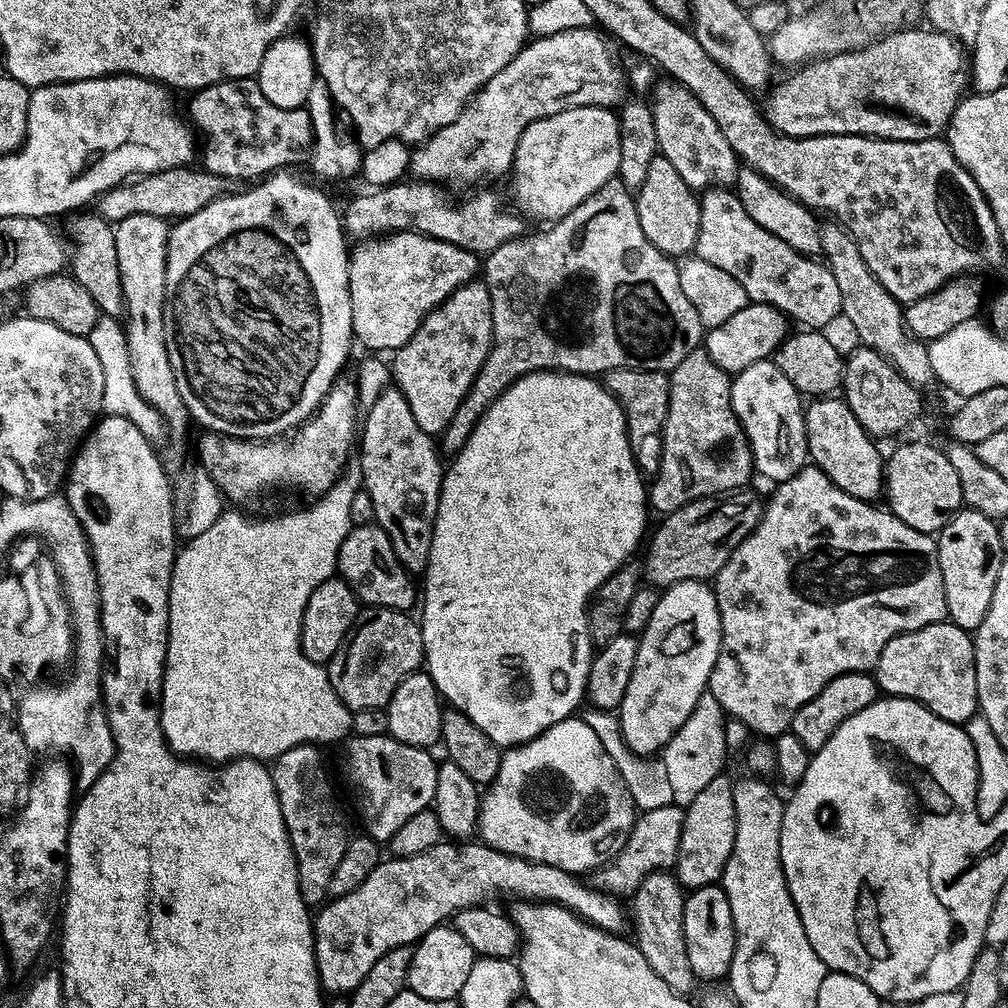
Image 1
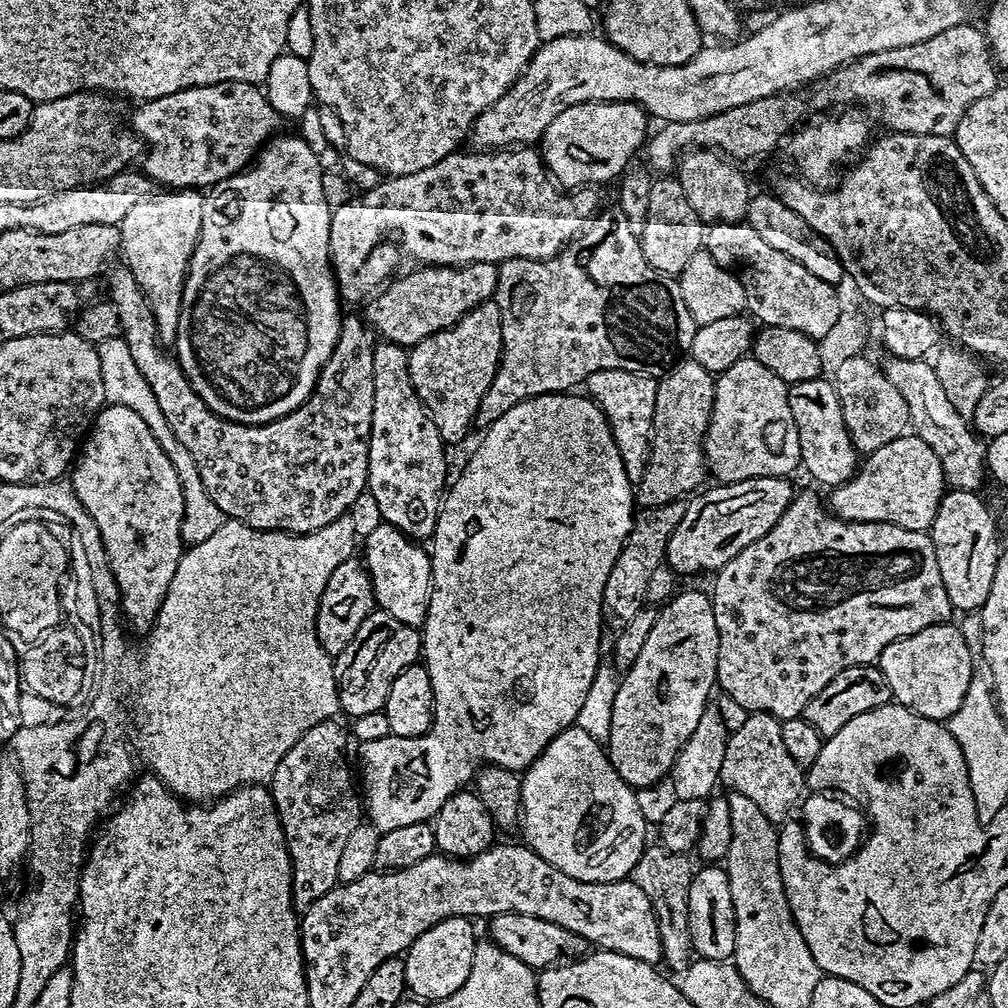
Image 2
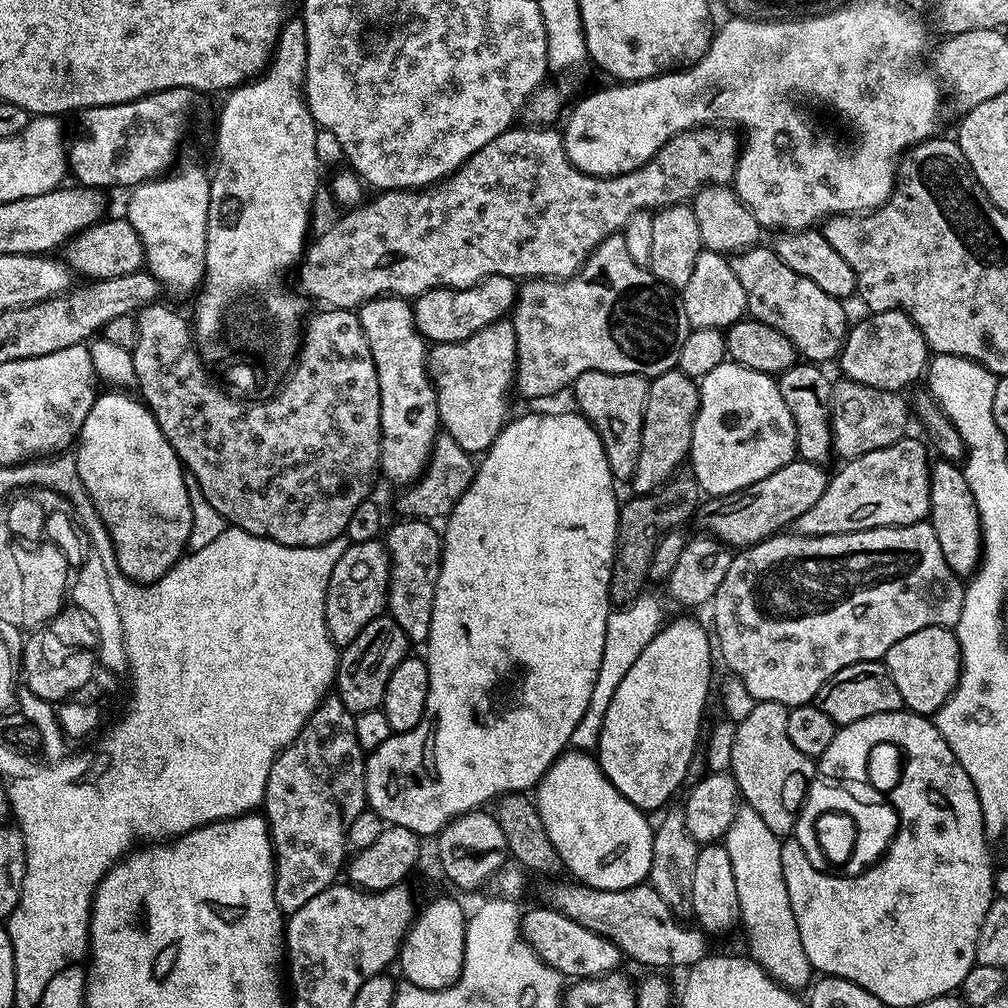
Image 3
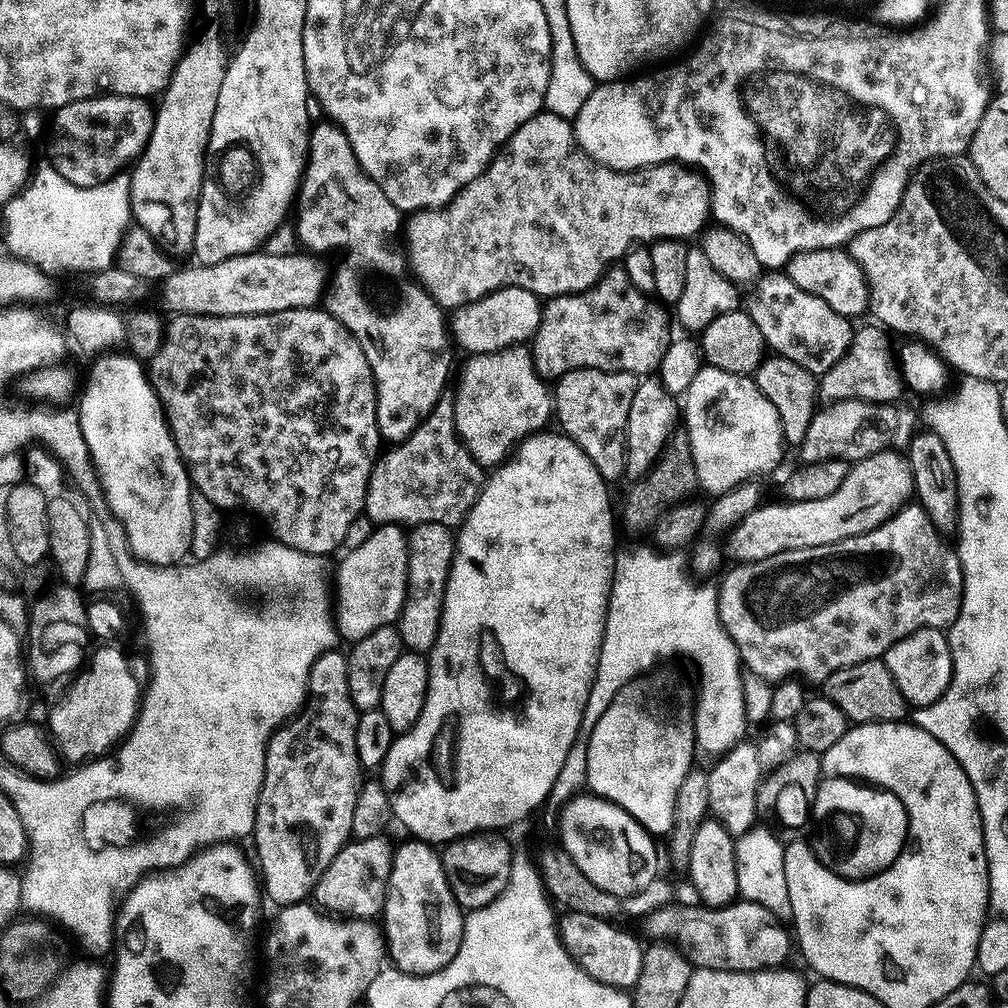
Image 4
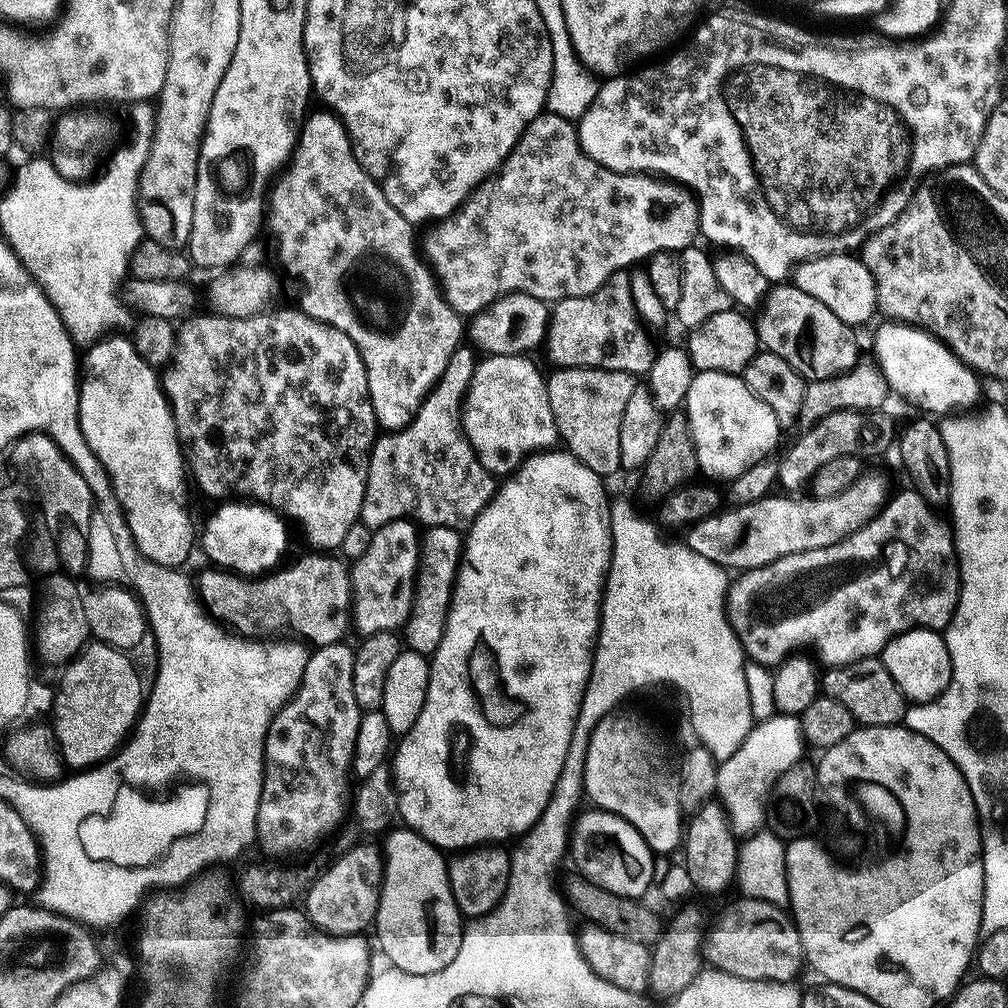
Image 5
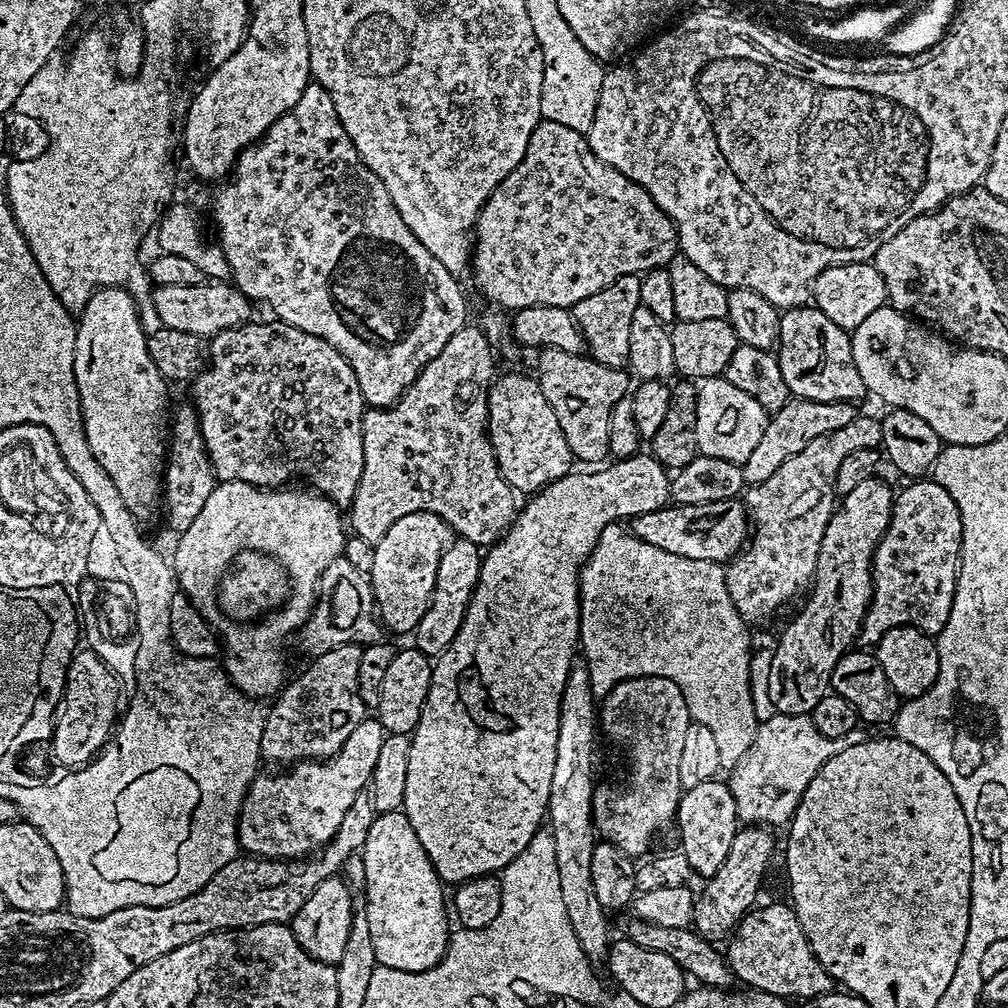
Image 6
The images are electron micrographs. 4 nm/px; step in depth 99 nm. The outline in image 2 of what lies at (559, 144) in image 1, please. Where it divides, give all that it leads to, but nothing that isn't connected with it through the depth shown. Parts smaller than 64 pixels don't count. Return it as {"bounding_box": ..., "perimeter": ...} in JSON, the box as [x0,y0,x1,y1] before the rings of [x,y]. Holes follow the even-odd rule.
{"bounding_box":[538,100,650,189],"perimeter":[[[603,100],[597,104],[570,106],[570,110],[562,110],[562,114],[546,126],[544,135],[538,141],[538,151],[552,179],[565,189],[601,186],[607,180],[615,181],[633,161],[632,155],[639,148],[641,151],[649,131],[648,123],[650,120],[644,109],[626,100]]]}

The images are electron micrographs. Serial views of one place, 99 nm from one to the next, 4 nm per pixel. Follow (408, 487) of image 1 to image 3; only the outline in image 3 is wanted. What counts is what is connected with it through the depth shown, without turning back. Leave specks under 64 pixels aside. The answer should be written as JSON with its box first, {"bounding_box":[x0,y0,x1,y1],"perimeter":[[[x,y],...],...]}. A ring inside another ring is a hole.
{"bounding_box":[358,296,440,486],"perimeter":[[[378,296],[360,305],[358,315],[366,342],[370,342],[370,354],[378,374],[380,391],[380,472],[399,486],[407,486],[424,473],[432,456],[432,444],[440,428],[440,415],[436,401],[436,388],[428,375],[428,350],[424,335],[418,330],[412,313],[413,305],[403,296]]]}

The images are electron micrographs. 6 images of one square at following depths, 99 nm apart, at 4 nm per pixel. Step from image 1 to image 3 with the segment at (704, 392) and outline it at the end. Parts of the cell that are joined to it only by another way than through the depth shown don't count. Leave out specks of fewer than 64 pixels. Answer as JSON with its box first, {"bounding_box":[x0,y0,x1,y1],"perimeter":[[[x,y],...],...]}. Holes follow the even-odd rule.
{"bounding_box":[630,368,700,494],"perimeter":[[[671,368],[660,376],[651,377],[642,422],[642,444],[638,450],[638,467],[630,481],[636,494],[655,492],[660,485],[672,479],[680,463],[687,461],[692,446],[692,427],[700,405],[700,390],[693,377]]]}

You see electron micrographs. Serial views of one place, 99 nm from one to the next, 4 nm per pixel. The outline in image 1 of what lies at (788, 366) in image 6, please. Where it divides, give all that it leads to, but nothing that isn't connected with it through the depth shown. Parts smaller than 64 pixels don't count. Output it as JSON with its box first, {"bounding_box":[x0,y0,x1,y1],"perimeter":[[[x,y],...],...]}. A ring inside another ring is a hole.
{"bounding_box":[694,186,841,330],"perimeter":[[[724,186],[703,189],[699,193],[701,217],[698,223],[698,236],[694,249],[695,255],[701,256],[706,262],[726,270],[730,278],[738,278],[742,282],[742,290],[746,290],[749,301],[754,304],[774,306],[789,321],[803,326],[805,329],[823,330],[835,315],[841,313],[841,295],[838,292],[837,281],[826,263],[811,256],[804,256],[794,246],[786,246],[782,238],[774,238],[770,230],[762,230],[746,210],[742,210],[742,202],[735,191]]]}

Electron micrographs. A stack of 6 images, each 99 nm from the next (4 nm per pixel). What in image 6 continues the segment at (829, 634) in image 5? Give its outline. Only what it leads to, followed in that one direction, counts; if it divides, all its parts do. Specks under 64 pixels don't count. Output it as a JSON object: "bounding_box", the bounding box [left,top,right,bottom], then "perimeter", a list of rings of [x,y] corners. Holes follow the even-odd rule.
{"bounding_box":[859,478,962,646],"perimeter":[[[931,478],[908,482],[901,492],[897,491],[892,506],[888,528],[876,544],[872,556],[872,598],[864,620],[861,622],[859,643],[875,646],[886,633],[895,628],[919,628],[929,634],[939,634],[950,618],[956,589],[956,573],[960,570],[960,547],[962,546],[962,518],[954,498],[941,484]]]}

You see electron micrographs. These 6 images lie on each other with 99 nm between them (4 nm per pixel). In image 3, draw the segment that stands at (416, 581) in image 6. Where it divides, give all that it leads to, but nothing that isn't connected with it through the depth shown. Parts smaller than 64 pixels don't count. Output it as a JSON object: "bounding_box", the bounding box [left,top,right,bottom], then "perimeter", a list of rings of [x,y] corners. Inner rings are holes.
{"bounding_box":[324,539,392,646],"perimeter":[[[379,539],[349,543],[348,549],[330,574],[324,617],[330,638],[338,646],[354,642],[374,618],[385,615],[388,606],[388,579],[392,573],[390,553]]]}

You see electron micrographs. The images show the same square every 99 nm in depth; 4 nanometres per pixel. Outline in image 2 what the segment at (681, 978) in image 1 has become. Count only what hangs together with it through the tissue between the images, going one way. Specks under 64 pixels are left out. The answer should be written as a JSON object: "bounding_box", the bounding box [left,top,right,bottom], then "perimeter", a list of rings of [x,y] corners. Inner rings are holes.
{"bounding_box":[630,846,694,974],"perimeter":[[[663,846],[645,847],[642,858],[634,866],[630,879],[642,890],[646,890],[646,898],[654,906],[654,914],[658,918],[658,934],[662,938],[662,960],[666,965],[676,971],[676,974],[683,973],[684,969],[692,963],[694,953],[690,942],[690,882],[694,871],[694,864],[691,864],[685,853],[672,852]]]}

